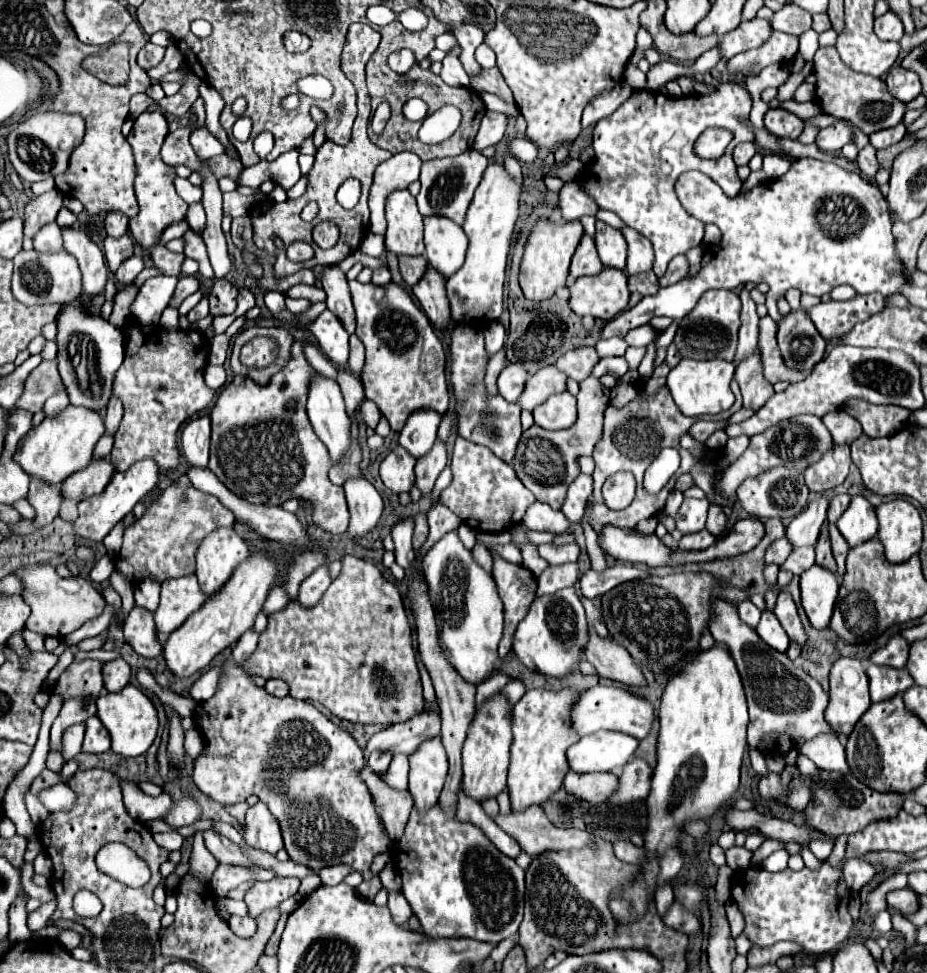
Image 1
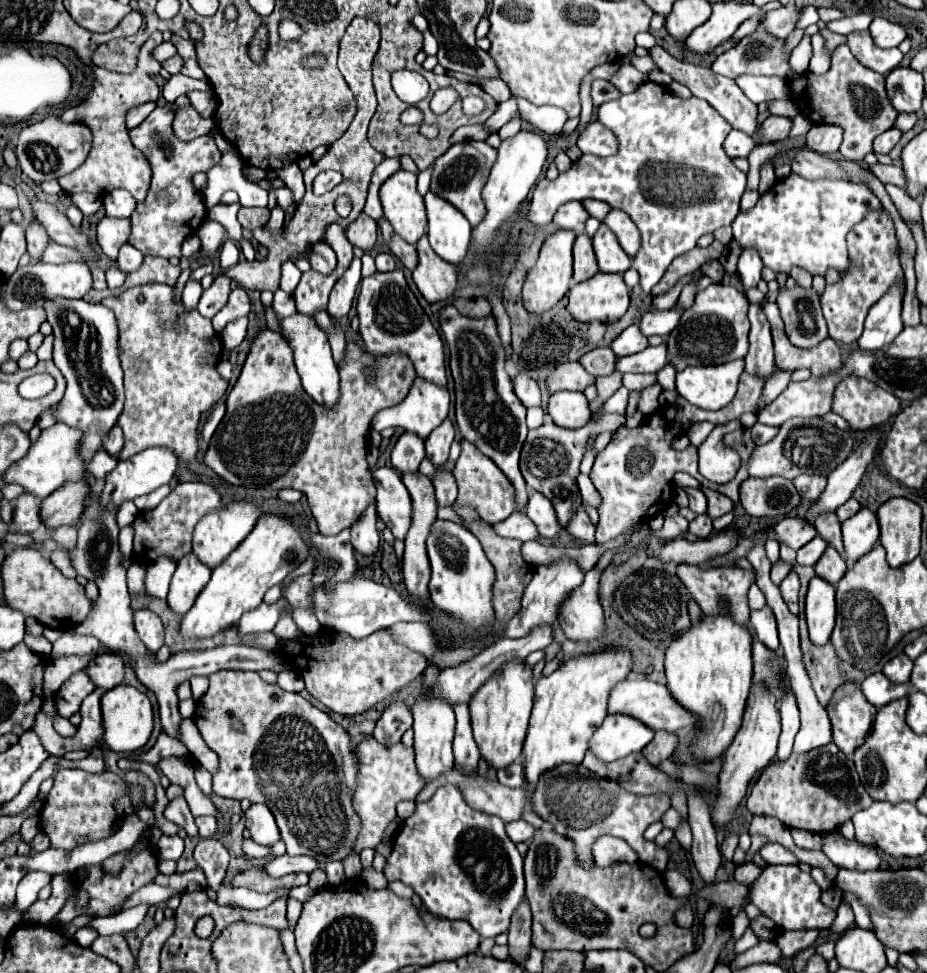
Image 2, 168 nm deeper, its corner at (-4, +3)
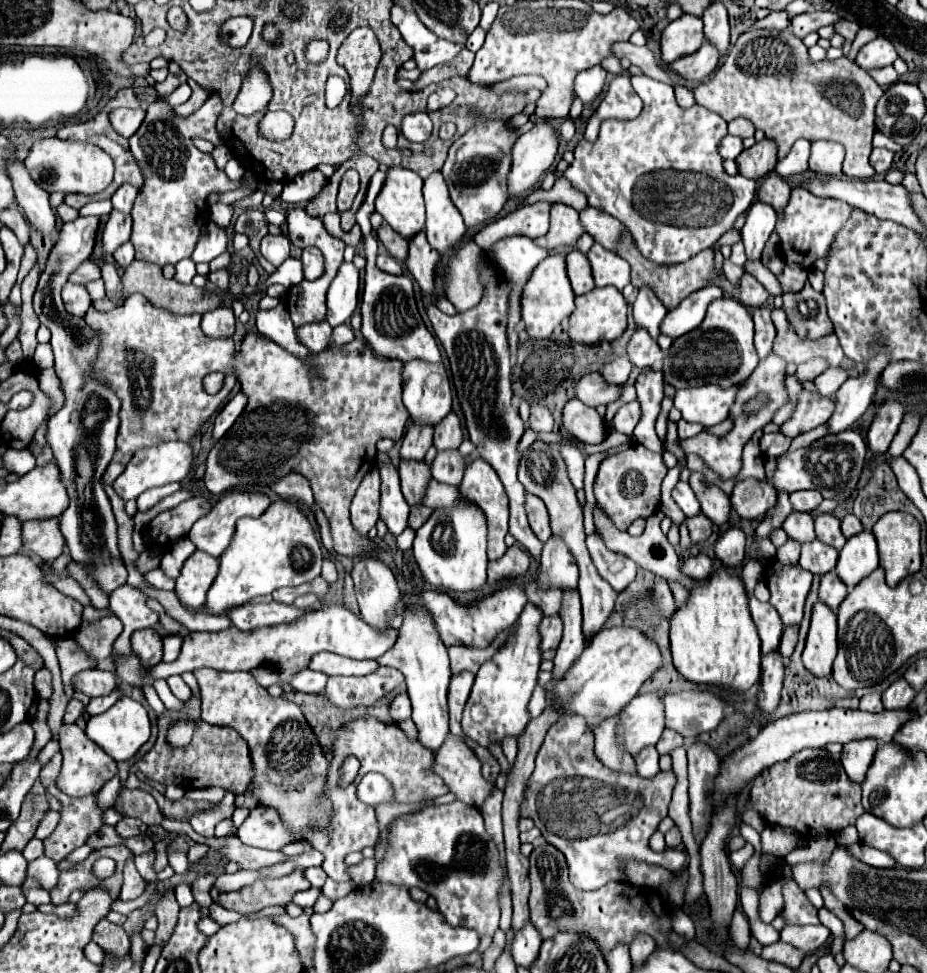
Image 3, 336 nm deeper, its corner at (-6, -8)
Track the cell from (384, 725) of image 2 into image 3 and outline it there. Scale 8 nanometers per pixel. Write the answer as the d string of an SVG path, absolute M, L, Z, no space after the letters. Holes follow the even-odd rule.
M400 693L400 695L396 695L394 697L394 701L392 701L392 705L390 705L390 721L394 723L394 725L398 725L400 721L404 721L404 719L408 719L410 717L410 699L408 699L408 695L406 693Z

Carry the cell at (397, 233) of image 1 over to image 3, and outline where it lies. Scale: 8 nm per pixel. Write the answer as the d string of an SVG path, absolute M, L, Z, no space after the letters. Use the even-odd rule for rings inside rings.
M404 167L388 169L386 183L376 197L376 211L404 239L424 229L426 215L420 175Z

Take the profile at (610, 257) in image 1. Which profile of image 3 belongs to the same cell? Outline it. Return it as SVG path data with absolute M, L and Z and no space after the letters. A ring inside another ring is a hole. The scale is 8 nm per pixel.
M594 243L594 247L588 251L588 259L596 287L612 285L616 289L624 289L630 283L630 265L614 251L600 247L600 243Z

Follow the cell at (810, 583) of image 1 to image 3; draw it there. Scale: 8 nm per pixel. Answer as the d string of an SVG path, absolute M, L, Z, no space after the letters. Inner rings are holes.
M816 603L812 609L810 631L802 661L818 677L832 673L832 661L836 657L836 613L826 603Z

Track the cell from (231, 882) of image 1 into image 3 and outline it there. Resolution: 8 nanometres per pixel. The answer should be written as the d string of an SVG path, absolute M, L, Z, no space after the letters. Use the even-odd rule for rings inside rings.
M310 867L310 869L306 869L304 871L304 875L306 875L306 879L312 883L312 887L322 887L324 885L324 881L326 881L326 873L324 873L324 869L322 867Z

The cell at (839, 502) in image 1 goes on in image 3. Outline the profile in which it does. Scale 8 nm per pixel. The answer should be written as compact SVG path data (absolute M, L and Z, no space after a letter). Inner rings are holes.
M848 513L848 515L842 519L842 533L844 533L844 537L852 537L852 535L860 533L862 529L864 529L864 527L862 527L860 519L856 519L856 515Z

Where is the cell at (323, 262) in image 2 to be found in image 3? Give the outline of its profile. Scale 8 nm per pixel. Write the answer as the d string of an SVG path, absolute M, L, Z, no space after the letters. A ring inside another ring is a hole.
M308 247L302 253L302 265L304 265L304 277L314 281L320 275L324 275L324 257L316 247Z

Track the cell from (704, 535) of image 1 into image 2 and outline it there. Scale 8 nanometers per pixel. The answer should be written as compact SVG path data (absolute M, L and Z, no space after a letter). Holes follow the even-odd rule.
M702 514L702 516L696 516L692 522L690 522L690 532L698 538L706 538L710 532L712 532L712 520L708 514Z

